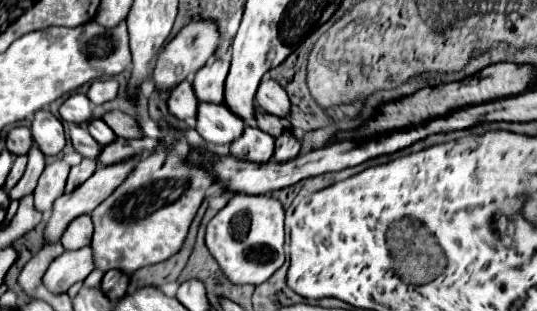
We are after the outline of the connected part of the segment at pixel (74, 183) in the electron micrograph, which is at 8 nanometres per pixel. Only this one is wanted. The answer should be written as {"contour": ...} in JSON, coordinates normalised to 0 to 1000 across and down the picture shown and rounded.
{"contour":[[[155,508],[151,527],[136,534],[132,553],[128,553],[128,572],[125,572],[125,617],[136,617],[147,592],[155,592],[181,540],[181,521],[177,514],[166,514],[166,508]]]}

